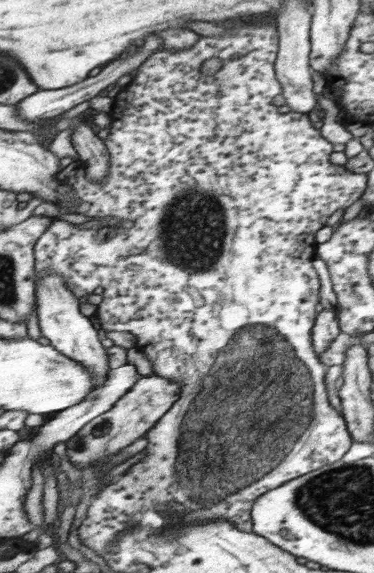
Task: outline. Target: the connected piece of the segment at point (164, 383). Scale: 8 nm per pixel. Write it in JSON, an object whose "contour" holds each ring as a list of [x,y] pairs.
{"contour":[[[156,373],[142,376],[132,390],[114,404],[113,409],[90,421],[84,426],[83,431],[78,431],[78,435],[66,443],[68,460],[74,467],[82,469],[104,456],[115,455],[124,447],[132,445],[136,439],[147,435],[171,409],[180,395],[180,389],[181,385],[178,382],[172,382],[170,378],[164,378]]]}

